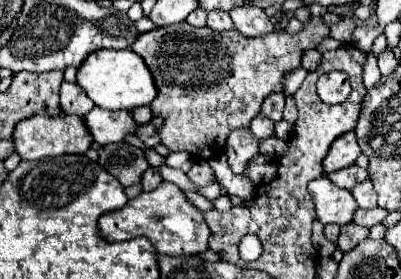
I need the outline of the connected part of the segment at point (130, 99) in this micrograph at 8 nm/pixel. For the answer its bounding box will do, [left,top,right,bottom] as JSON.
[75,50,157,110]

